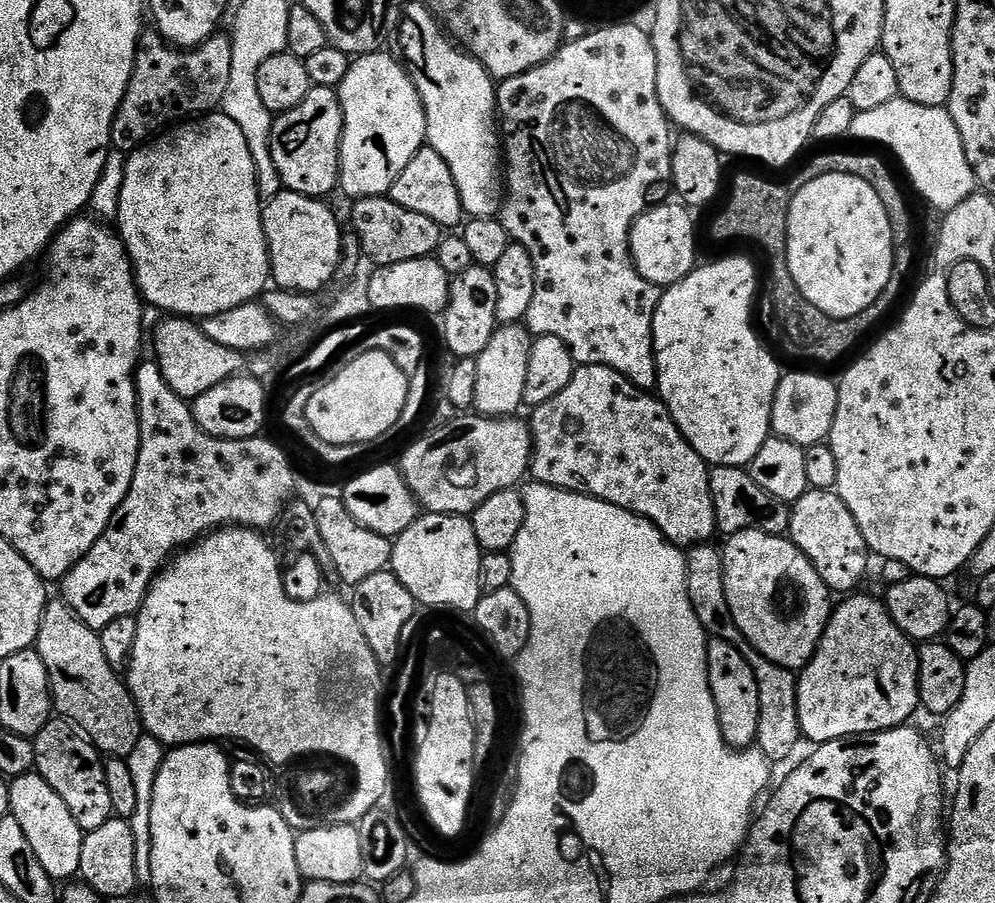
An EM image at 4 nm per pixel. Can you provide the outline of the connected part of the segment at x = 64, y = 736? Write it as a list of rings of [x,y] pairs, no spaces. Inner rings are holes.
[[[59,718],[48,720],[34,738],[34,754],[34,770],[46,778],[50,787],[62,797],[62,802],[66,802],[74,822],[78,822],[84,833],[98,830],[98,826],[113,819],[110,789],[106,786],[105,757],[86,737],[80,735],[80,731],[71,722]]]

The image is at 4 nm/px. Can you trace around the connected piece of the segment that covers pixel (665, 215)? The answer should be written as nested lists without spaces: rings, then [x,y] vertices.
[[[665,202],[649,208],[632,223],[632,232],[628,235],[628,248],[632,251],[632,261],[638,274],[661,290],[682,282],[682,278],[690,275],[698,264],[693,213],[683,203],[672,203]]]

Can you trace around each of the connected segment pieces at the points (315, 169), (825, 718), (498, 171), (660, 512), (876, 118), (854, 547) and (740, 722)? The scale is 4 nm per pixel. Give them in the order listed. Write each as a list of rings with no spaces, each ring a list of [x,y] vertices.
[[[312,87],[294,106],[294,110],[279,113],[272,121],[270,158],[287,191],[303,196],[328,198],[337,191],[340,182],[340,139],[344,115],[337,89]]]
[[[852,594],[835,605],[832,609],[832,615],[828,618],[828,625],[822,634],[822,638],[816,647],[816,653],[812,655],[812,661],[799,669],[798,679],[796,681],[796,697],[798,698],[798,726],[800,727],[801,737],[805,741],[813,740],[813,745],[819,746],[830,742],[831,740],[844,740],[847,736],[864,736],[868,732],[881,732],[898,728],[909,723],[908,720],[915,712],[918,712],[920,695],[918,694],[918,658],[920,653],[917,645],[909,640],[902,630],[894,622],[894,618],[888,612],[888,605],[883,599],[875,600],[872,596],[860,596],[861,594]]]
[[[405,3],[404,7],[399,9],[395,20],[387,29],[386,44],[389,44],[387,47],[391,55],[395,56],[400,65],[408,71],[408,76],[418,90],[420,101],[424,103],[428,127],[427,147],[442,154],[446,166],[450,166],[450,174],[454,174],[454,182],[458,186],[458,194],[465,213],[472,218],[495,217],[504,198],[505,185],[502,183],[502,136],[498,131],[496,111],[497,85],[492,75],[444,31],[440,21],[428,9],[427,3]]]
[[[586,364],[577,367],[576,373],[572,375],[569,384],[566,385],[566,390],[562,390],[562,394],[554,394],[554,398],[550,398],[550,402],[542,402],[537,408],[531,409],[530,415],[532,415],[532,420],[530,419],[530,429],[532,431],[530,476],[535,483],[549,484],[567,492],[580,492],[584,496],[593,496],[599,500],[610,502],[614,506],[622,506],[622,510],[630,510],[634,514],[649,520],[666,539],[681,550],[693,548],[695,544],[709,543],[713,539],[711,536],[717,535],[714,502],[712,501],[710,482],[708,481],[709,465],[705,464],[704,459],[686,442],[686,438],[678,430],[678,426],[672,420],[668,407],[666,407],[663,400],[649,394],[643,388],[636,387],[625,376],[618,374],[618,370],[610,370],[606,366],[598,366],[597,364]]]
[[[897,98],[886,102],[886,106],[878,106],[878,110],[857,112],[850,136],[872,144],[885,144],[900,159],[921,198],[939,210],[953,208],[977,191],[976,175],[968,165],[962,134],[958,134],[958,126],[954,126],[947,107],[918,106],[918,102]]]
[[[813,488],[806,494],[802,494],[802,498],[798,498],[795,504],[791,505],[787,535],[796,543],[798,550],[806,554],[806,558],[810,560],[814,570],[818,570],[822,582],[829,590],[833,593],[852,594],[859,589],[856,587],[863,582],[864,575],[868,572],[870,549],[866,538],[862,538],[862,530],[858,530],[858,522],[854,522],[854,514],[850,514],[846,502],[842,502],[842,498],[835,490],[827,492]]]
[[[709,639],[708,685],[714,694],[714,706],[718,710],[718,726],[722,726],[722,738],[730,747],[743,750],[753,747],[758,734],[758,682],[750,662],[725,640]]]

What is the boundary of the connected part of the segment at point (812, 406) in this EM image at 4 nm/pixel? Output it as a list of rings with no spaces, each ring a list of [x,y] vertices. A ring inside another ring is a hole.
[[[792,372],[781,375],[780,385],[772,407],[772,430],[784,440],[794,442],[805,449],[823,444],[834,426],[834,414],[838,410],[840,390],[835,379],[815,376],[812,372]]]

